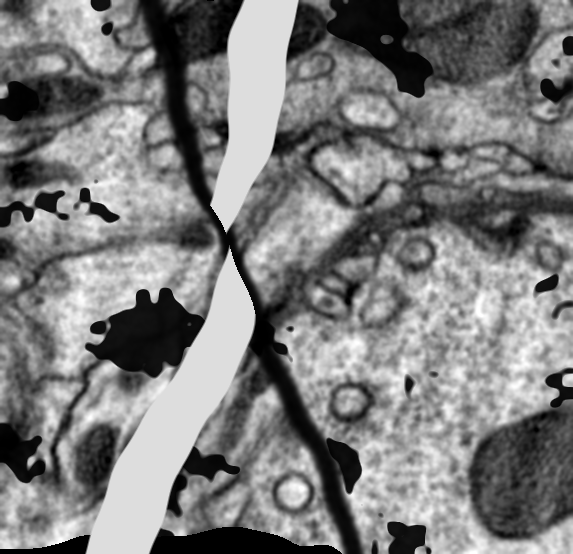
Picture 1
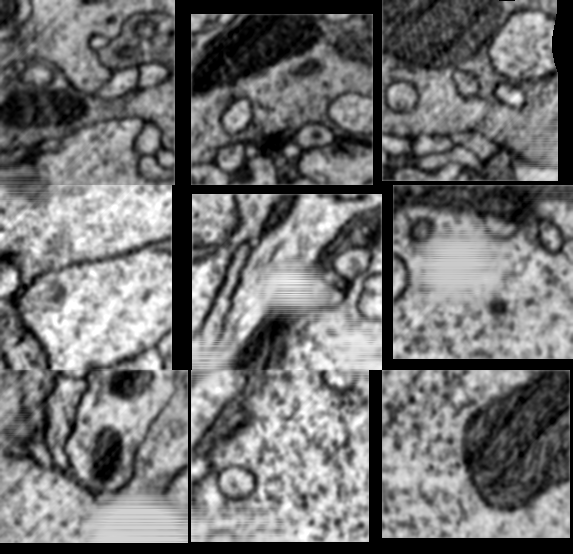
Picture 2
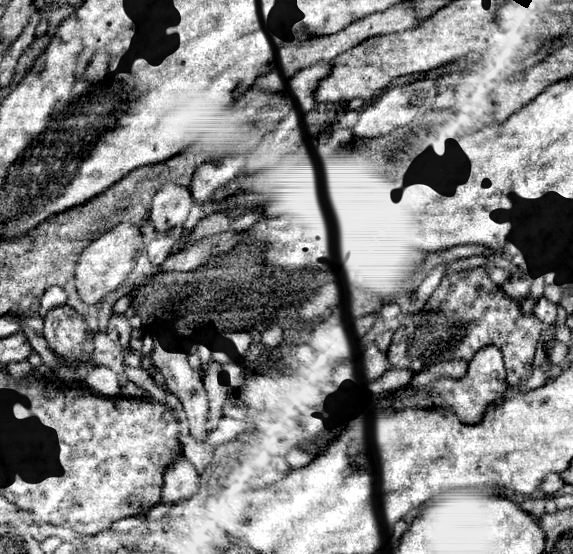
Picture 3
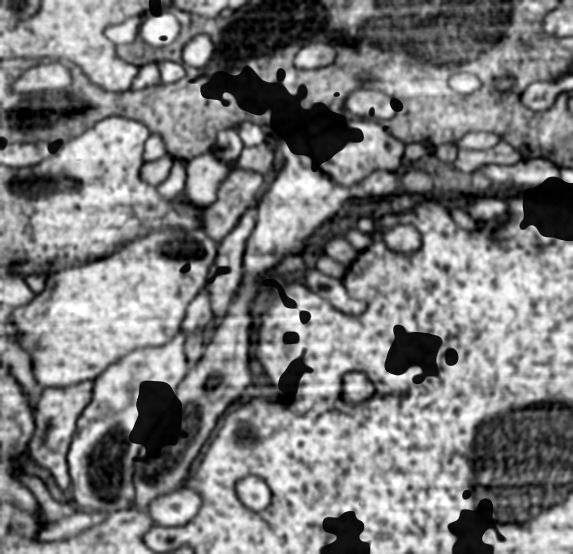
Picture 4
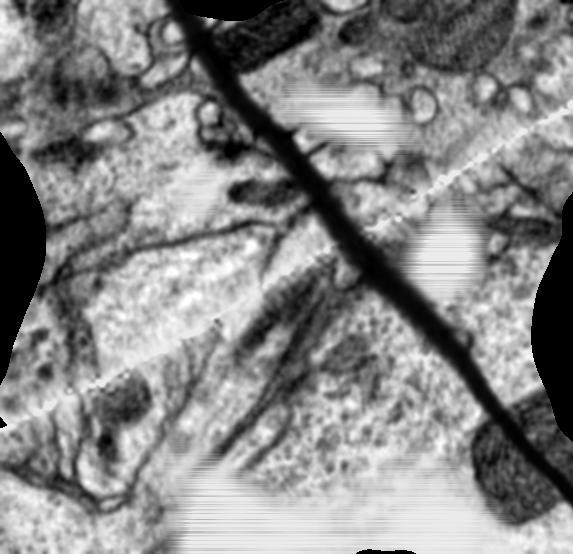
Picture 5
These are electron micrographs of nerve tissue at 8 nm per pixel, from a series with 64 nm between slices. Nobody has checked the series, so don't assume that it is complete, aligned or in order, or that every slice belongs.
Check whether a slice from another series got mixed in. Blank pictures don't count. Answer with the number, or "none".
3

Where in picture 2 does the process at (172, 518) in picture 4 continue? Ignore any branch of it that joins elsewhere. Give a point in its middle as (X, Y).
(179, 495)

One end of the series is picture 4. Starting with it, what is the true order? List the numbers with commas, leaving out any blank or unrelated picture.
4, 1, 2, 5

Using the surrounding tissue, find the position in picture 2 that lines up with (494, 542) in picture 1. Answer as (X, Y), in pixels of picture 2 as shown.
(486, 513)

